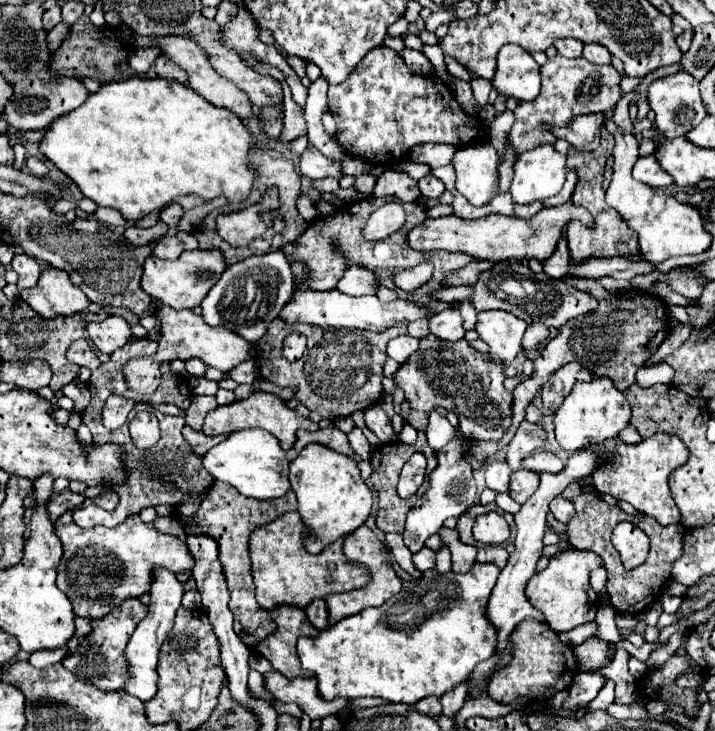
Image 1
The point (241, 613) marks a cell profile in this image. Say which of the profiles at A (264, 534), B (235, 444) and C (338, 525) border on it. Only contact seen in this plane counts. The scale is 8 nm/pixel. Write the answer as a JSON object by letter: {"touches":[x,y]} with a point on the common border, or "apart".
{"A":{"touches":[251,563]},"B":{"touches":[248,496]},"C":{"touches":[296,498]}}

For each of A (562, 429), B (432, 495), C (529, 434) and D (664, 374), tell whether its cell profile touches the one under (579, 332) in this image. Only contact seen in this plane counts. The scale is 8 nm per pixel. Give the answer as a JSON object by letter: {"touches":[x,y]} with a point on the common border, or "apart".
{"A":{"touches":[611,380]},"B":{"touches":[464,457]},"C":{"touches":[515,433]},"D":{"touches":[635,375]}}

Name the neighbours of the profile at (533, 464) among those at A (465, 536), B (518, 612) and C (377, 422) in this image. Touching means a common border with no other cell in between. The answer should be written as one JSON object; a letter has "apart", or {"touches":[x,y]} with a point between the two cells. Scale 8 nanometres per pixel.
{"A":"apart","B":{"touches":[551,471]},"C":"apart"}

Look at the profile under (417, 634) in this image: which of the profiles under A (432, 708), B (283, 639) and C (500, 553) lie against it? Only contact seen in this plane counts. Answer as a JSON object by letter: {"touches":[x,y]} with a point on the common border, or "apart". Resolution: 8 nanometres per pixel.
{"A":{"touches":[426,697]},"B":{"touches":[297,653]},"C":{"touches":[488,562]}}

